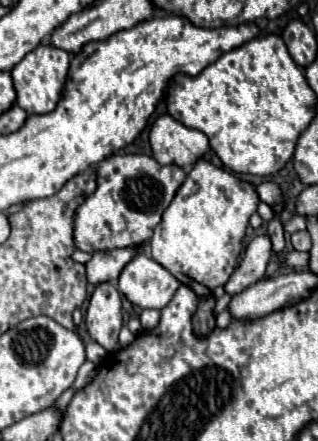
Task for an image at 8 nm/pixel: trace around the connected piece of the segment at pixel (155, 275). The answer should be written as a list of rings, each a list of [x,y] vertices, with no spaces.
[[[138,253],[126,265],[118,279],[120,293],[140,309],[164,309],[178,285],[180,281],[168,269],[144,253]]]

